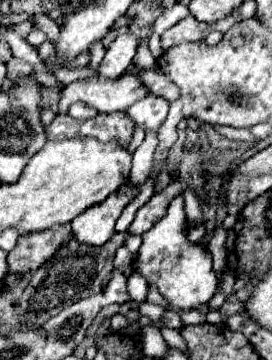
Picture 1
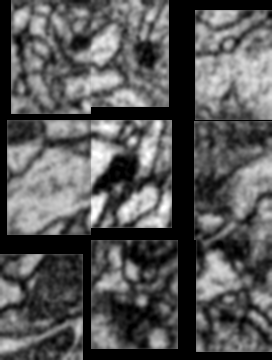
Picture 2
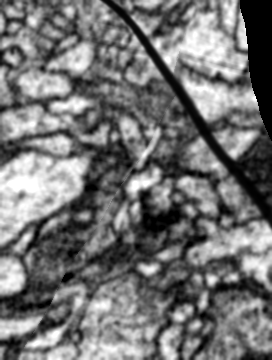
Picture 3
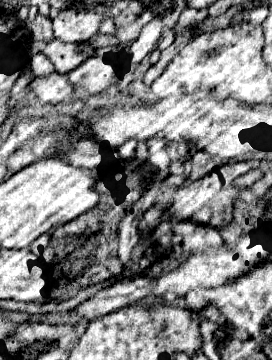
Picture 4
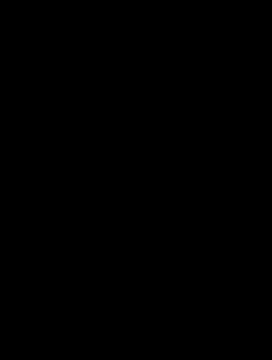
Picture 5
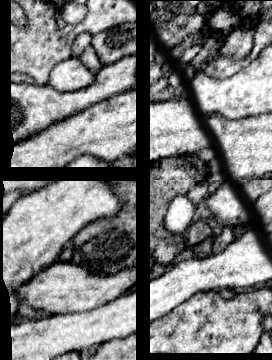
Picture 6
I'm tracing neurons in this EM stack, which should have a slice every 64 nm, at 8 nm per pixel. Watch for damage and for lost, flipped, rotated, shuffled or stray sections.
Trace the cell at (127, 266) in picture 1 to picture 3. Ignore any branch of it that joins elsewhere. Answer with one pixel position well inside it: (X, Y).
(137, 187)

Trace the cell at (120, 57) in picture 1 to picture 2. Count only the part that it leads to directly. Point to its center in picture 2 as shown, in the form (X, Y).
(103, 47)

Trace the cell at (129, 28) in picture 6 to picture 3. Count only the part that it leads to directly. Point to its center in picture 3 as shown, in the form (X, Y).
(34, 47)

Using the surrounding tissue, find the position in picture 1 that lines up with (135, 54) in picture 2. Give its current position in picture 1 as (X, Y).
(147, 68)

